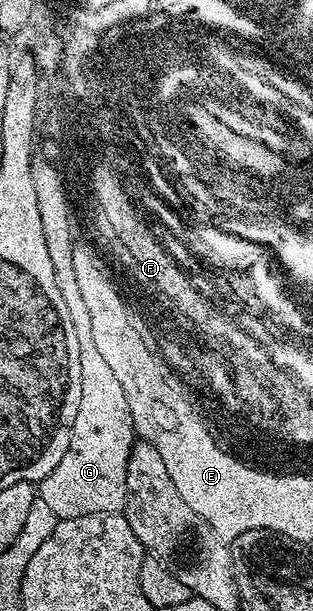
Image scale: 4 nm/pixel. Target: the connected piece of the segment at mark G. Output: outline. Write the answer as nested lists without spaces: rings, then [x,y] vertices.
[[[57,237],[47,242],[56,287],[60,294],[64,294],[64,306],[68,306],[68,318],[76,330],[76,343],[80,349],[80,410],[76,410],[76,422],[72,422],[72,434],[64,458],[60,458],[52,474],[37,485],[37,495],[59,520],[80,518],[84,514],[122,512],[126,506],[126,467],[130,450],[136,443],[134,419],[120,381],[96,347],[92,317],[88,315],[84,298],[80,298],[80,286],[73,270],[73,247]]]

